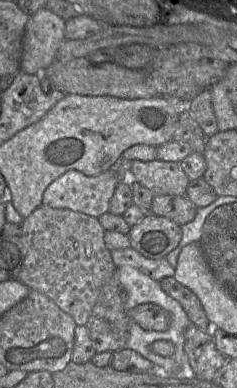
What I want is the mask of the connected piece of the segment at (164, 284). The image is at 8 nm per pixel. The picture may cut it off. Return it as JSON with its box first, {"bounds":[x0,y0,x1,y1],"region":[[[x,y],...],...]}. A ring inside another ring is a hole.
{"bounds":[159,277,212,330],"region":[[[166,277],[159,281],[161,288],[172,298],[177,300],[185,310],[191,324],[201,330],[211,330],[212,325],[205,313],[199,298],[174,277]]]}

